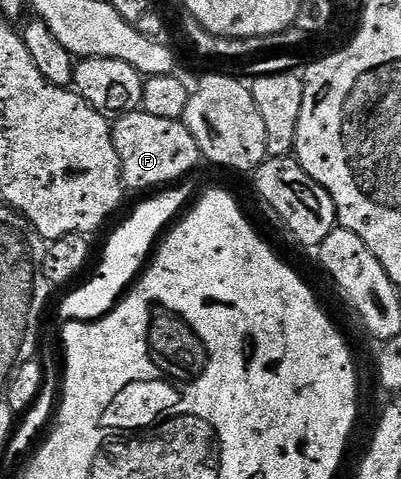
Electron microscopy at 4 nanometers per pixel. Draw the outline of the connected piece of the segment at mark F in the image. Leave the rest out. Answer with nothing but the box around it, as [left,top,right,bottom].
[112,109,202,191]

